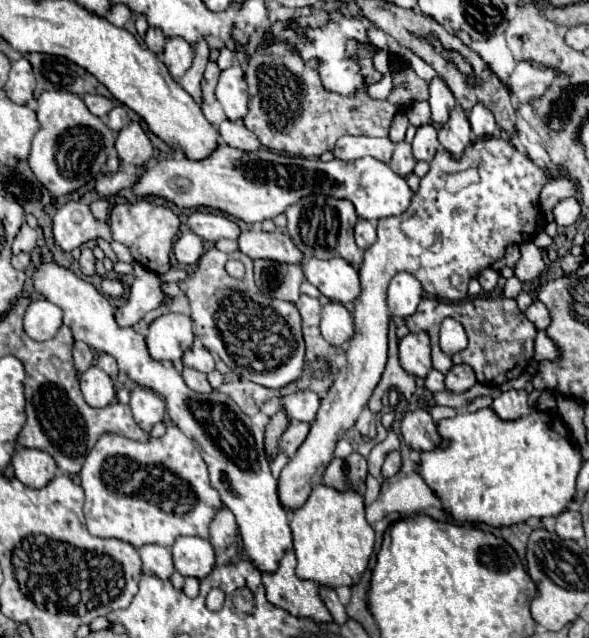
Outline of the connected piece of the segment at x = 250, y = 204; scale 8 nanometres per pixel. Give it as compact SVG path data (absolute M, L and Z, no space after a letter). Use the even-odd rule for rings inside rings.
M220 142L214 154L198 162L178 156L158 160L154 166L146 166L142 178L134 186L134 194L162 196L174 202L178 208L210 206L240 218L246 224L276 218L278 214L286 212L290 204L296 204L310 194L350 200L356 208L356 214L364 220L400 216L410 206L412 198L412 190L408 188L406 180L394 174L388 164L370 156L354 162L322 162L318 158L282 156L266 148L256 152L242 152L238 148L226 146L224 142ZM248 172L254 172L254 178L248 178Z

